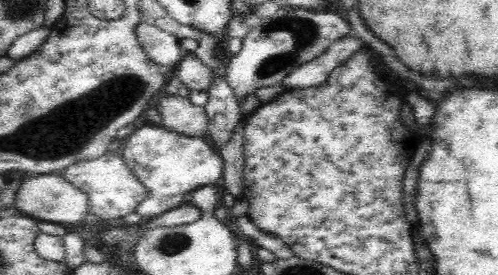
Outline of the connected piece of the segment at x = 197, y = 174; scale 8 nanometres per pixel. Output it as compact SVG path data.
M148 125L135 129L126 137L122 155L124 162L136 179L148 190L148 197L136 207L136 213L142 215L143 219L167 213L184 204L184 195L195 191L202 185L223 185L224 183L224 161L215 146L210 146L203 137L190 137L162 126Z

